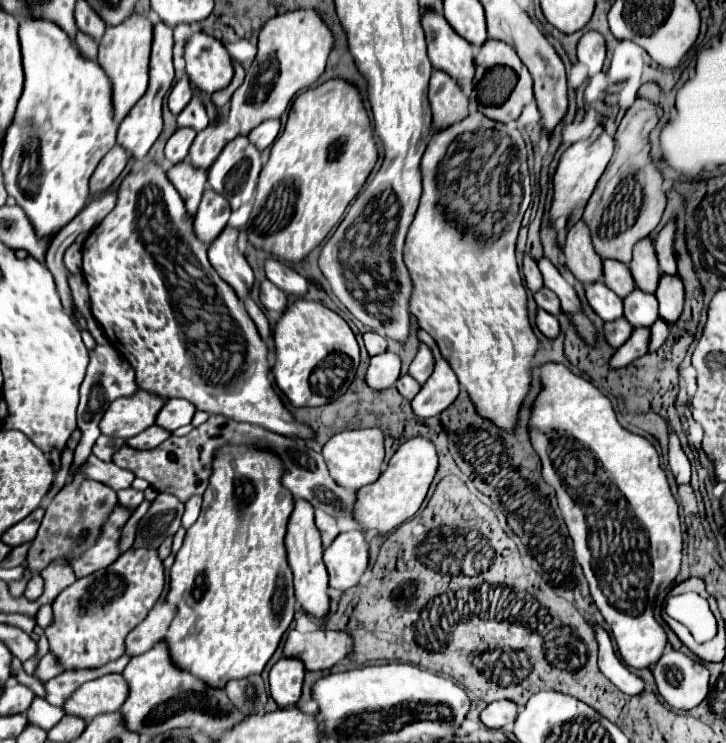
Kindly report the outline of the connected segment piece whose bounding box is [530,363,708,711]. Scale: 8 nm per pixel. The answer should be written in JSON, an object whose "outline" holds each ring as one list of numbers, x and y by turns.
{"outline":[[548,363,542,367,542,383,544,391,538,395,530,417,530,439,542,461,542,477,556,491,562,517,574,541,576,559,590,583,590,595,612,631,622,661,632,669,644,669,656,663,652,673,666,703,682,711,694,709,708,695,708,669,684,653,674,651,670,645,666,647,666,631,654,619,652,599,660,585,670,585,676,579,682,559,678,505,670,493,660,457,648,439,626,431,618,423,610,399,590,381,574,375,564,365]]}

